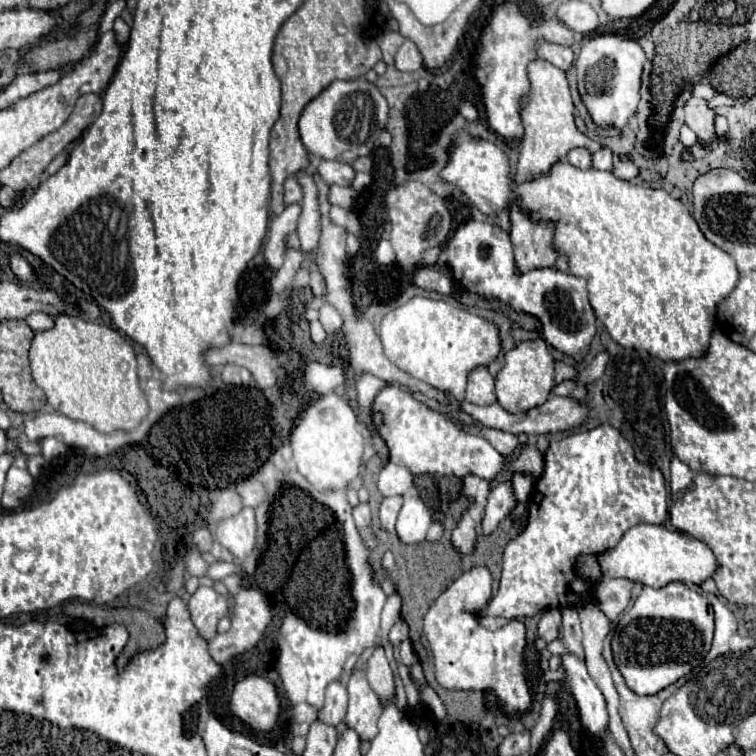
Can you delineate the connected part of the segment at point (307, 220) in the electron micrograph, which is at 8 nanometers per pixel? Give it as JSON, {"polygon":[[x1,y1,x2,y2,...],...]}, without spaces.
{"polygon":[[297,174,297,182,303,186,303,202,301,202,301,216,297,222,297,236,301,242,301,250,313,254,319,246,321,236,321,212,319,212,319,190,313,176]]}

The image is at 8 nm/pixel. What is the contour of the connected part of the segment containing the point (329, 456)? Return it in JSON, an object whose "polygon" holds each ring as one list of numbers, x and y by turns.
{"polygon":[[335,392,311,400,291,430,291,448,299,472,317,490,343,490,351,480,357,478,363,456,363,438,357,428,357,416,349,402]]}

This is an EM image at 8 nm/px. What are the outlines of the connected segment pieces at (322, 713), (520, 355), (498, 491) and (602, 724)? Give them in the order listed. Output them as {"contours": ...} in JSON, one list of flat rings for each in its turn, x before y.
{"contours":[[[331,682,325,690,325,706,319,710,319,718,337,726,345,718,347,710,347,688,341,682]],[[543,338,523,340,513,350,505,352,505,364,499,370,499,374,495,376,497,400,511,414,515,414,519,410,531,410,549,398,551,388,555,386,554,374,554,359,549,354,545,340]],[[511,480,501,482,499,486,491,488,489,492,489,500,487,500,487,508,485,508,485,516,483,516,483,534,491,534,497,524,515,508,515,498,513,498,513,490,511,490]],[[565,652,561,654,561,666,565,668,571,694,577,700,583,726,591,734,601,734,609,724,609,716,605,710,605,698,589,676,585,662,579,656]]]}

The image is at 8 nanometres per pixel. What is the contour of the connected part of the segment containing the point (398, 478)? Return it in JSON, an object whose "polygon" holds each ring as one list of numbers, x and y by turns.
{"polygon":[[391,462,381,468,377,478,377,490,383,496,399,496,405,494,409,488,413,488,413,474,409,474,409,470]]}

